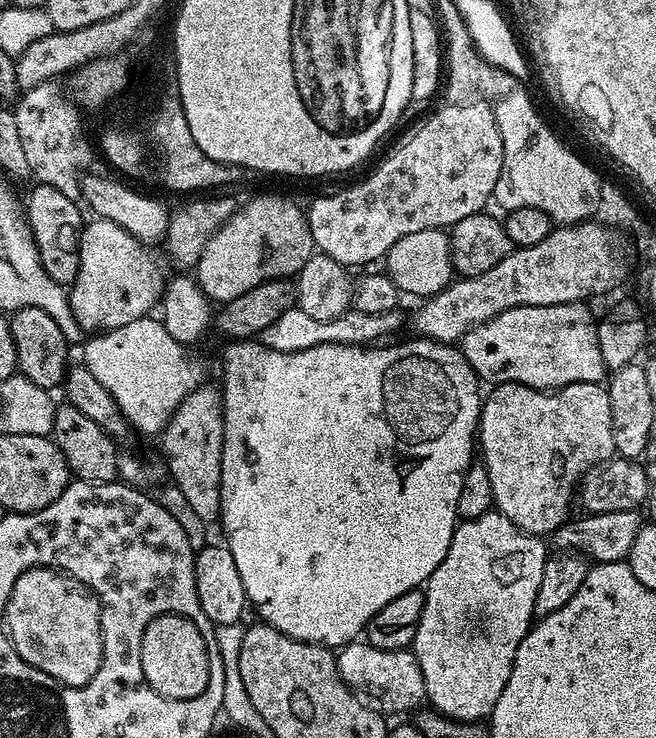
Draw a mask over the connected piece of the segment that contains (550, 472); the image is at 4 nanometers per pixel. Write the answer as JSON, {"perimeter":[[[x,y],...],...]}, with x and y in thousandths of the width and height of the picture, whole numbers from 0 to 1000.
{"perimeter":[[[881,518],[866,520],[861,526],[829,530],[794,520],[758,520],[748,527],[750,533],[736,538],[732,550],[732,579],[729,581],[729,612],[735,617],[735,626],[741,631],[741,642],[747,642],[747,659],[753,659],[753,688],[755,692],[765,695],[784,713],[790,713],[797,721],[806,721],[809,726],[834,728],[848,720],[855,710],[867,703],[866,687],[875,683],[875,668],[880,665],[890,641],[896,636],[916,630],[922,625],[934,621],[939,606],[936,604],[936,572],[930,566],[930,539],[927,538],[925,524],[919,519],[895,520]]]}

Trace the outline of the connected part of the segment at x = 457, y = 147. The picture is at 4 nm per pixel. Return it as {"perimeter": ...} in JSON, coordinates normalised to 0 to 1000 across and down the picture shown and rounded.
{"perimeter":[[[678,140],[672,145],[666,152],[655,153],[636,173],[625,175],[599,198],[598,207],[556,244],[549,244],[544,249],[537,249],[532,255],[521,256],[520,260],[506,260],[502,266],[488,266],[476,278],[468,278],[466,291],[473,306],[473,317],[476,318],[476,329],[486,340],[495,341],[503,350],[509,350],[509,355],[523,358],[526,363],[543,366],[547,358],[567,358],[572,352],[573,356],[584,354],[595,339],[595,333],[601,333],[601,328],[607,328],[607,322],[619,322],[619,317],[631,317],[637,312],[655,312],[657,309],[688,310],[691,304],[704,301],[704,295],[733,286],[739,280],[738,275],[752,270],[756,248],[759,247],[759,236],[765,236],[765,220],[768,218],[765,182],[759,176],[759,165],[756,164],[752,142],[748,140],[716,142],[686,142]]]}

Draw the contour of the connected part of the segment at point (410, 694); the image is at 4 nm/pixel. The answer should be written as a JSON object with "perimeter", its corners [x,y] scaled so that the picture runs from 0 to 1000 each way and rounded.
{"perimeter":[[[538,870],[523,874],[511,890],[521,924],[527,924],[552,957],[596,973],[602,965],[627,966],[648,953],[643,908],[627,881],[582,881],[559,870]]]}

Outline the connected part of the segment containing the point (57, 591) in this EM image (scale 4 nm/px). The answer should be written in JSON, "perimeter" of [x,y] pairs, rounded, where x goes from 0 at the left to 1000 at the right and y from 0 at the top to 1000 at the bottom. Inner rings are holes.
{"perimeter":[[[46,770],[30,776],[6,831],[9,855],[23,883],[37,896],[107,932],[130,928],[148,912],[159,885],[154,864],[152,813],[131,791],[78,770]]]}

